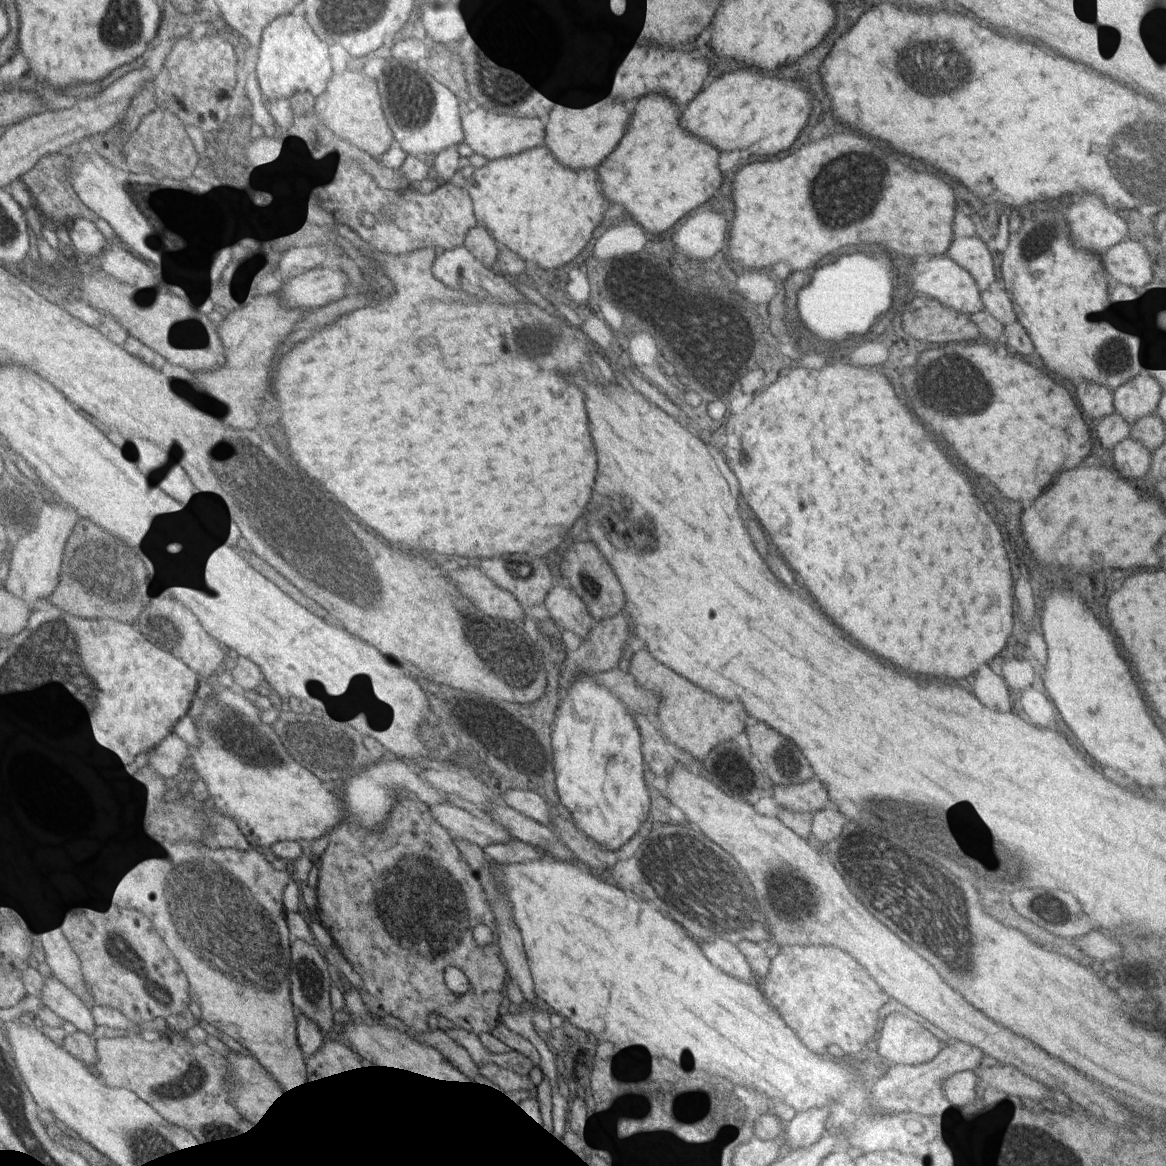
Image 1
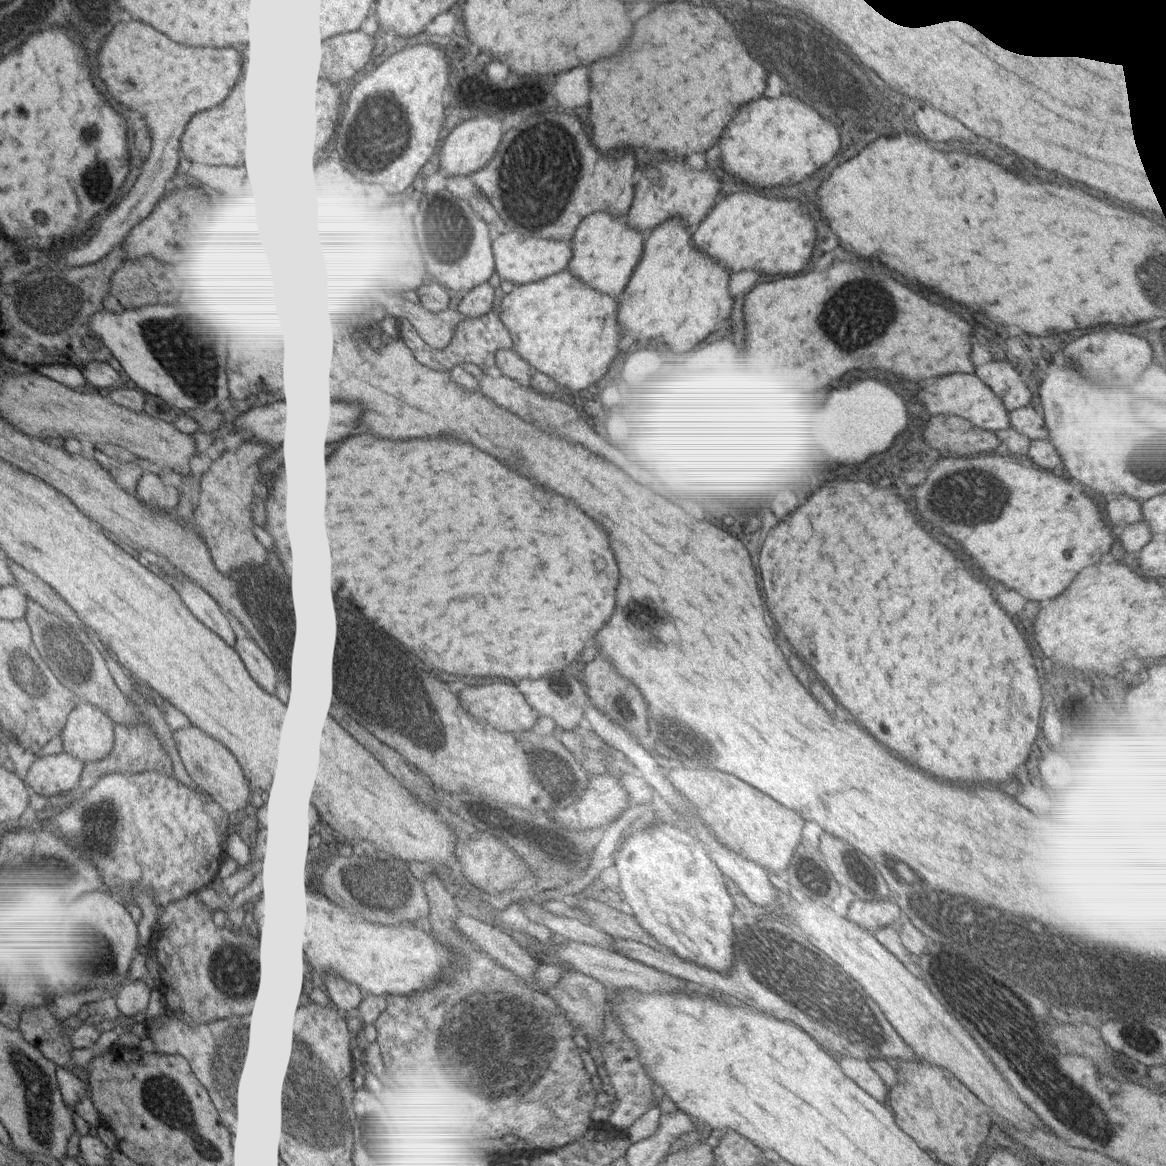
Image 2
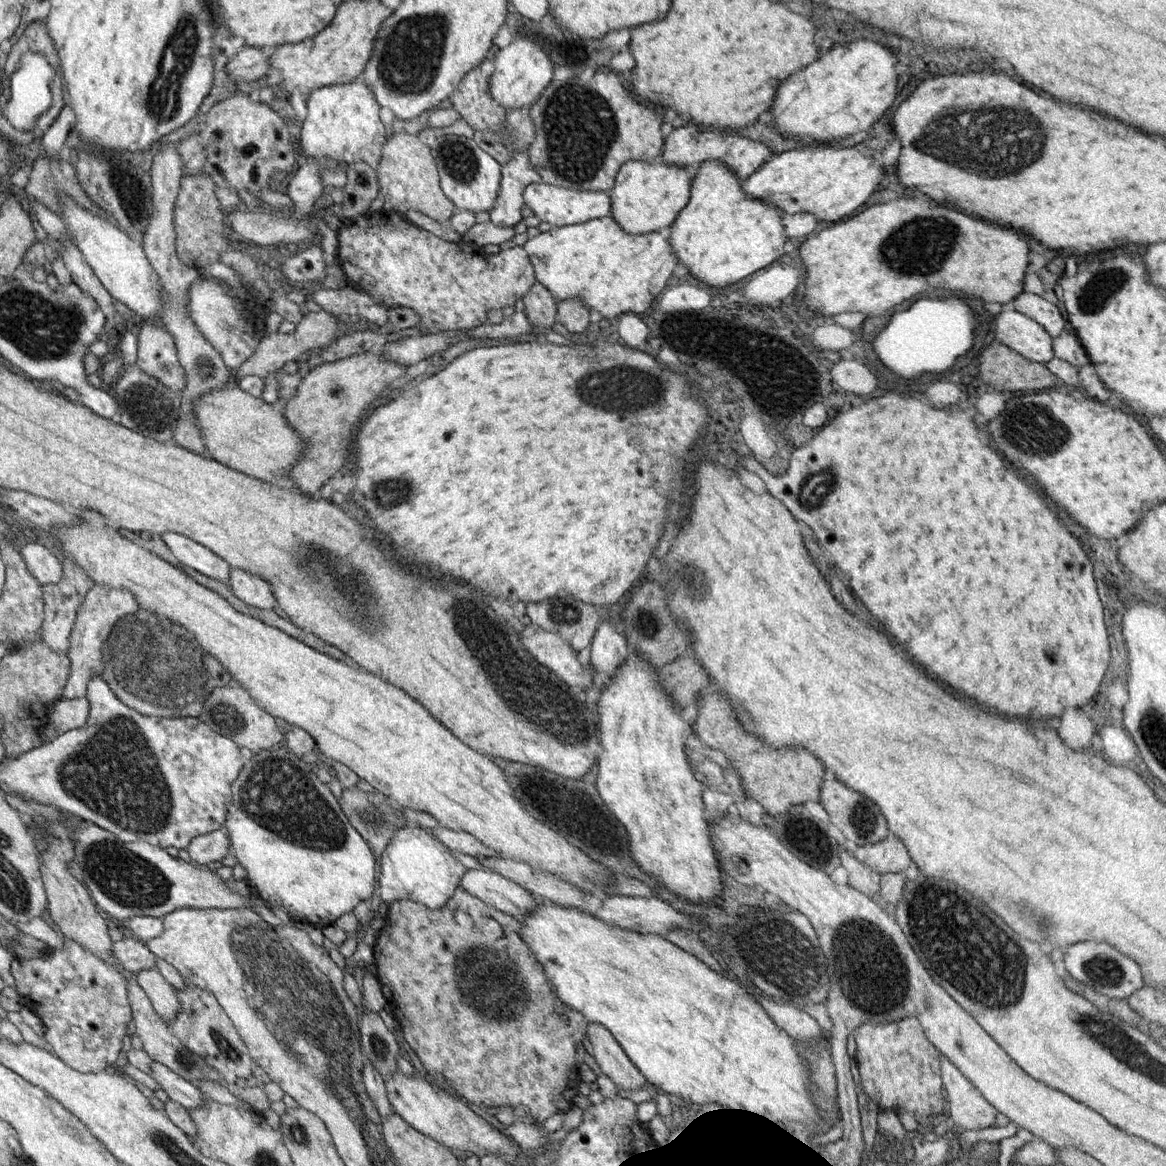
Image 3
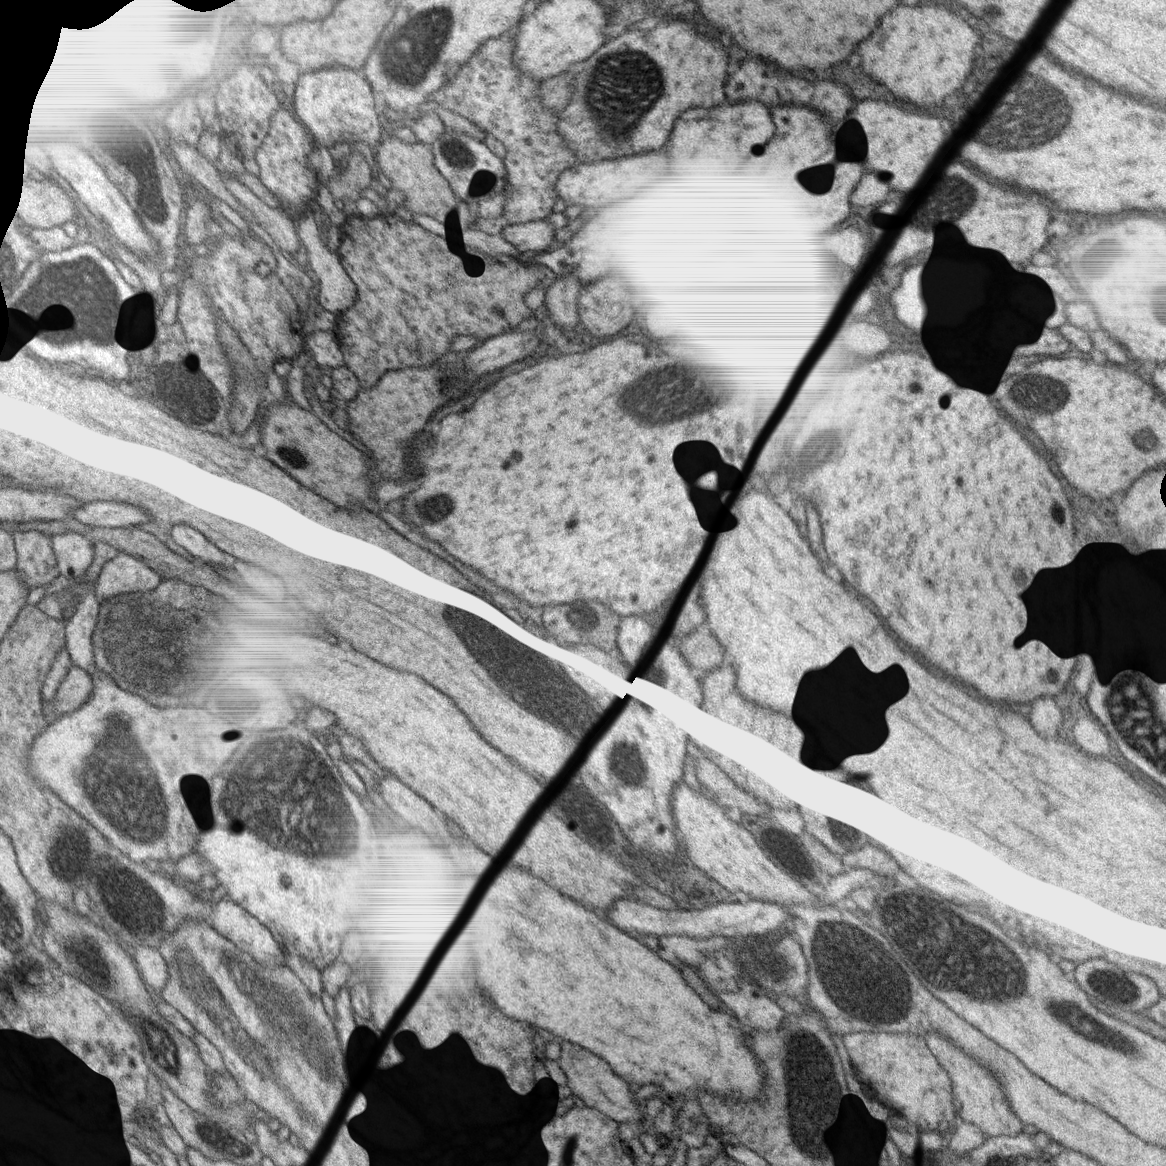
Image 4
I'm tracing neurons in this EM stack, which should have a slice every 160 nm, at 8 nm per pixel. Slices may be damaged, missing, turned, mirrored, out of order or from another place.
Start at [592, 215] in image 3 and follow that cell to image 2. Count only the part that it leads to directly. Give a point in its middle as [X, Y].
[519, 259]

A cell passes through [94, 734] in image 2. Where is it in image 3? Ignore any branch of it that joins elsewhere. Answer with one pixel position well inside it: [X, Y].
[103, 609]

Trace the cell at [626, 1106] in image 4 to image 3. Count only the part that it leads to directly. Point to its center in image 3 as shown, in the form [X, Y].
[610, 1055]

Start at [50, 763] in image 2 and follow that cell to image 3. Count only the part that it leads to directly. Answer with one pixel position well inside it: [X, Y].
[69, 715]

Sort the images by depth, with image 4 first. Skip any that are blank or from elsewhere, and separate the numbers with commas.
4, 3, 1, 2

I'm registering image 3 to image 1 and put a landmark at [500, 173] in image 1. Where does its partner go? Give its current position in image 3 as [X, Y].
[557, 248]

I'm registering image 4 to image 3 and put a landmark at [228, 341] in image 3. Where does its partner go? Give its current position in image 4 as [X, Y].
[260, 343]

